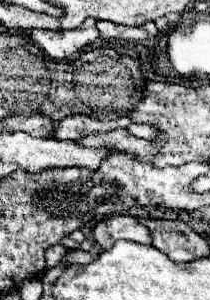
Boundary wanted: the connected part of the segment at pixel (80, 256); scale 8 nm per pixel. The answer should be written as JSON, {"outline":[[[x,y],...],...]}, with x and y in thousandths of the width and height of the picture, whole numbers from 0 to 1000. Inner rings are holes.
{"outline":[[[362,830],[352,843],[314,850],[314,870],[324,870],[324,877],[381,877],[381,883],[429,877],[438,863],[448,863],[448,850],[438,850],[429,837],[390,837],[390,830]]]}

